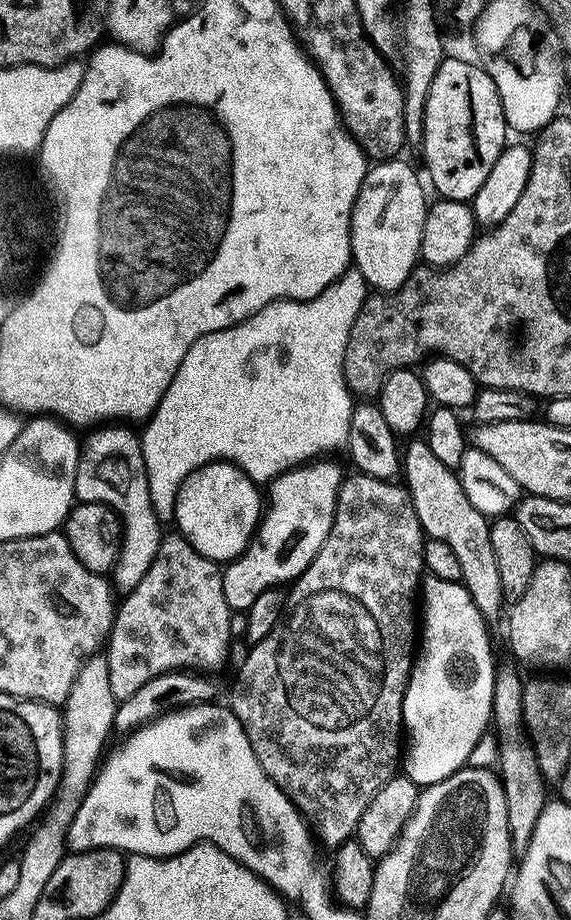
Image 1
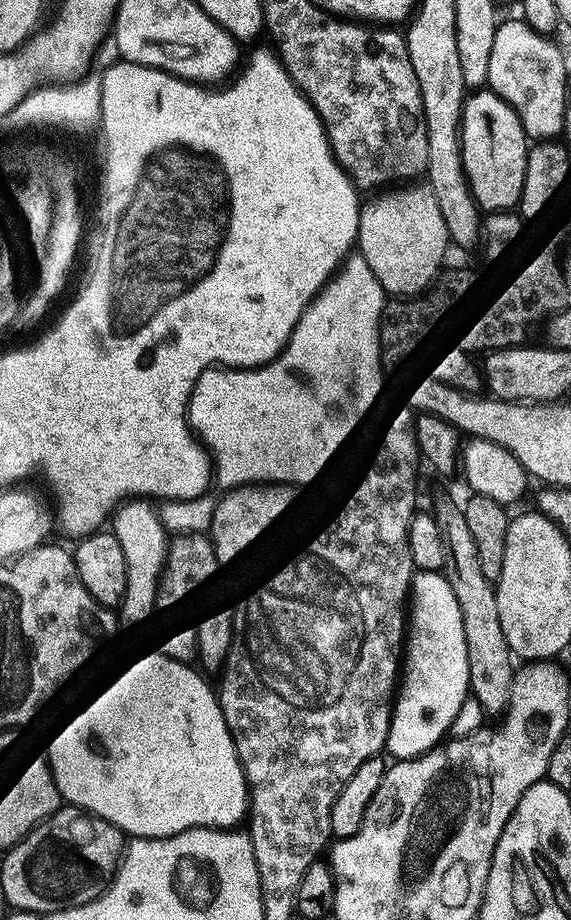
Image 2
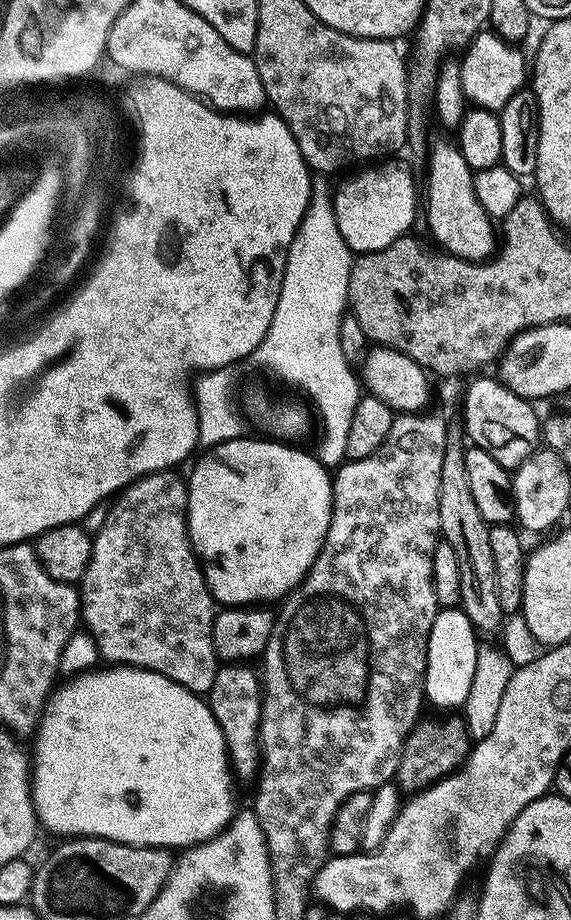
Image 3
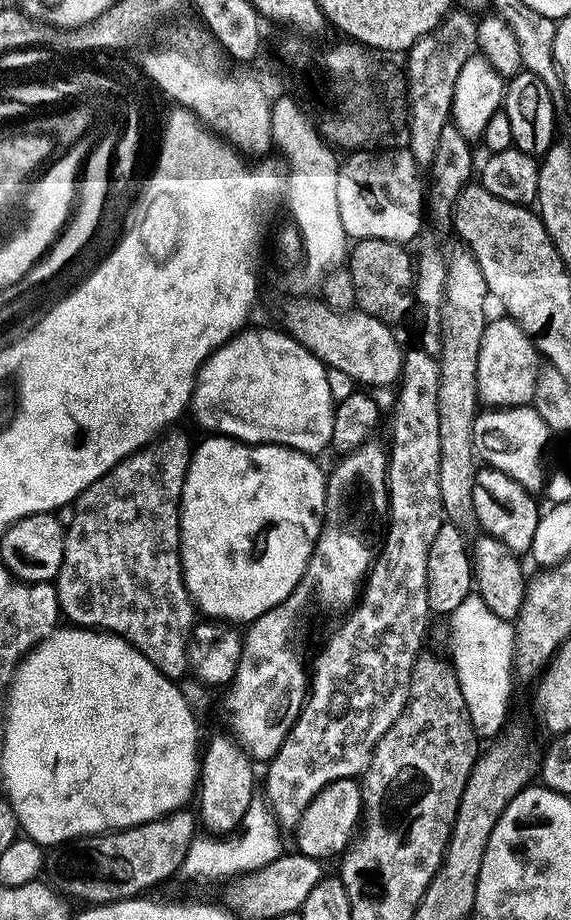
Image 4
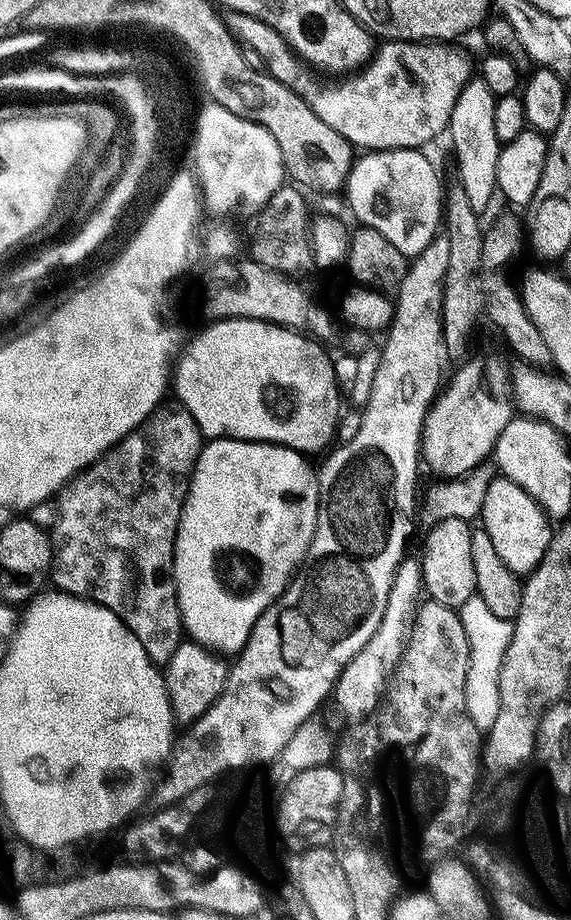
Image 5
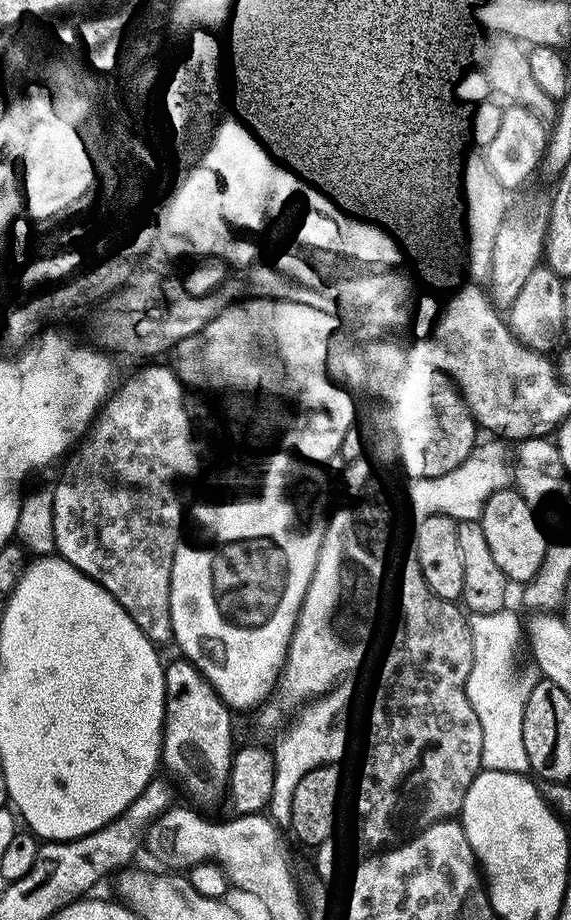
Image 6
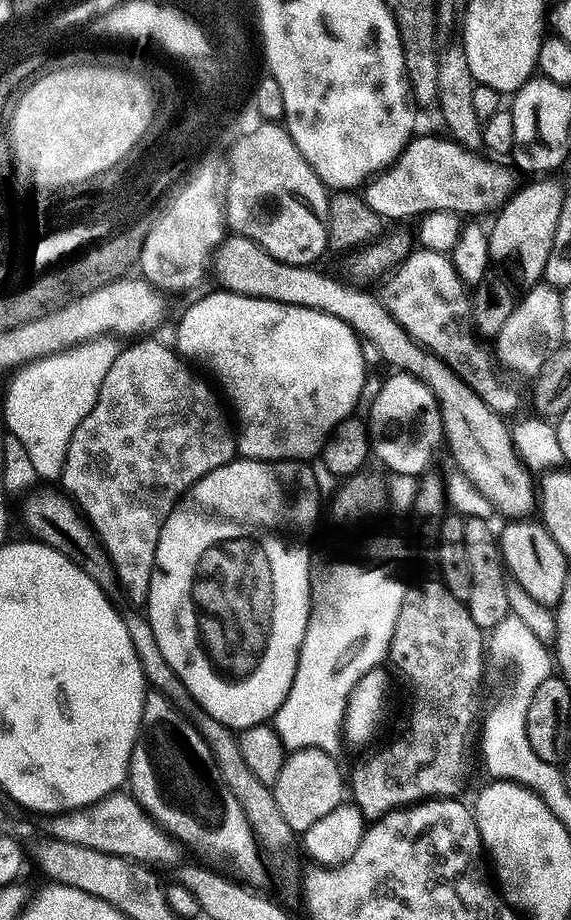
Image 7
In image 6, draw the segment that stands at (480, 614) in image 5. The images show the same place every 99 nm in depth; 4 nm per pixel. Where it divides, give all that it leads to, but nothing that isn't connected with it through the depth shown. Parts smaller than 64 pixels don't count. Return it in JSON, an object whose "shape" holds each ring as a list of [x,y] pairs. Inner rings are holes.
{"shape":[[[512,610],[475,617],[476,664],[468,683],[468,693],[474,712],[482,722],[484,767],[489,772],[532,772],[530,754],[526,752],[524,741],[524,719],[530,688],[524,685],[520,668],[516,665],[516,659],[520,656],[520,639],[522,642],[525,636],[525,621],[520,621]]]}

